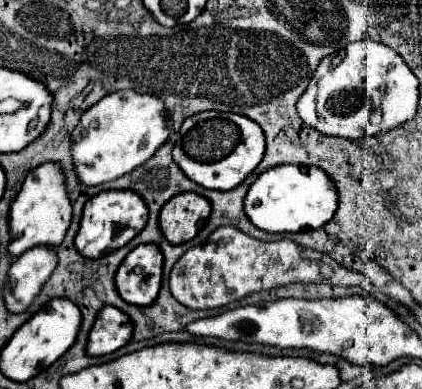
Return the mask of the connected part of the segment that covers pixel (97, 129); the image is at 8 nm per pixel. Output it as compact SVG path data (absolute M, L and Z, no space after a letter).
M132 89L116 91L92 105L72 135L72 157L84 185L102 185L146 163L170 137L162 99Z

